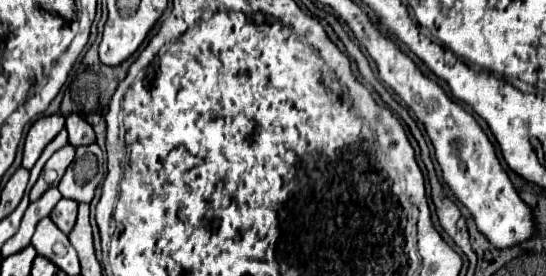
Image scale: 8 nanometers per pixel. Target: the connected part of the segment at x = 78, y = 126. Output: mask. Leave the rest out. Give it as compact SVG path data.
M70 114L66 118L66 130L68 130L68 144L72 144L74 148L94 144L96 140L92 126L86 122L82 114Z

